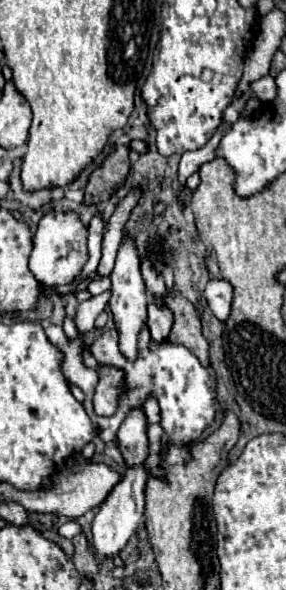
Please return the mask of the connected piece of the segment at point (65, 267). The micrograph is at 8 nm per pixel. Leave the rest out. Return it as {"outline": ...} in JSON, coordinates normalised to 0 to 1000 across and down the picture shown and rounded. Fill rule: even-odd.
{"outline":[[[182,359],[161,363],[126,390],[119,400],[119,424],[105,431],[105,461],[140,481],[161,485],[217,485],[217,481],[252,481],[259,471],[287,461],[287,451],[308,441],[308,424],[301,424],[301,386],[280,376],[280,369],[259,359]],[[245,410],[273,410],[273,424],[245,420]]]}

